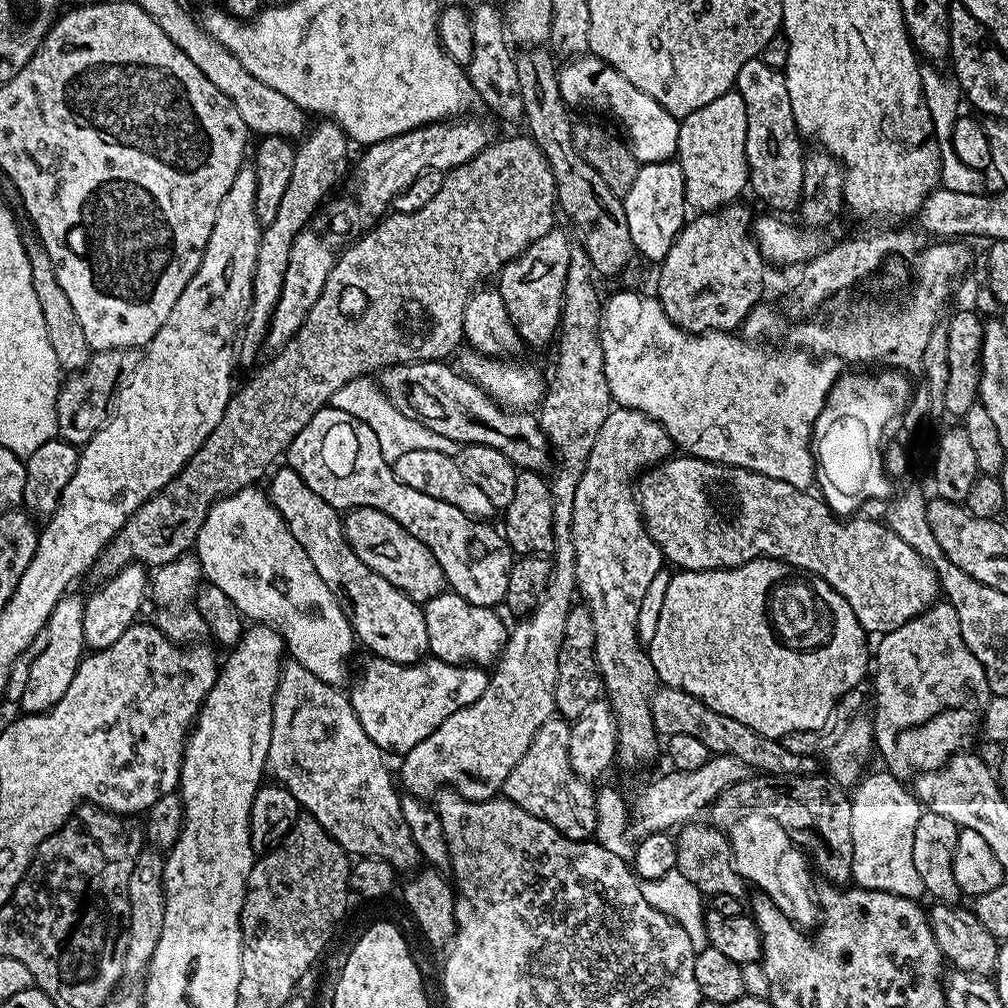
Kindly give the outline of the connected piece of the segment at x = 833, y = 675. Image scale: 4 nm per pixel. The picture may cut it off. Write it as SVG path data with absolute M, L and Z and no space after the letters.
M759 556L737 568L677 571L670 578L670 586L666 586L662 614L658 614L658 630L654 630L654 638L647 644L646 651L656 671L656 679L663 687L686 690L686 694L694 694L694 698L710 706L710 710L718 710L718 714L726 714L726 718L734 718L766 738L783 741L785 736L798 730L819 733L820 727L831 718L836 703L847 692L854 691L867 672L869 675L870 636L862 622L858 622L858 614L850 610L850 602L827 584L824 592L828 592L828 604L836 608L836 640L828 644L828 652L796 656L796 652L776 648L772 636L768 636L768 628L764 628L762 586L768 588L780 567L780 561Z

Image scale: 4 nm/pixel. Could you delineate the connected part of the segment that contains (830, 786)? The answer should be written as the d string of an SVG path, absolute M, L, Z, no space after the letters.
M760 774L727 788L716 799L716 803L711 805L710 813L712 812L713 821L728 819L731 821L749 810L764 812L778 821L782 830L786 830L788 837L800 845L810 857L815 871L819 875L821 872L828 879L825 881L836 886L844 886L852 880L854 842L851 841L851 799L849 793L835 780L824 774L811 776Z

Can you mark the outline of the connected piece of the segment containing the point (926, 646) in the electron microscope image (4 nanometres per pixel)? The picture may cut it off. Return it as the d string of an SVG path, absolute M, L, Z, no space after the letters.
M946 602L933 604L920 616L898 626L898 630L883 633L879 640L880 645L874 648L876 716L871 717L875 751L884 755L887 771L899 778L915 777L918 769L939 769L957 750L965 747L963 744L975 732L977 735L978 716L968 712L968 708L988 707L990 693L982 662L970 654L962 638L962 626L958 626L958 614Z

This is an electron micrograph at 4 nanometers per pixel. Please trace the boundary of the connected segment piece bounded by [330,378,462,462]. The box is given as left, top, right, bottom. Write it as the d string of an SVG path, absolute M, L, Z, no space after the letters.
M361 378L346 382L346 386L334 390L330 404L338 410L346 410L346 414L354 414L358 422L366 422L366 426L370 426L370 430L378 434L378 446L382 446L382 458L391 462L402 458L402 454L410 454L414 450L438 450L438 454L454 457L460 453L462 445L454 442L454 438L445 438L443 434L430 430L430 426L422 426L422 422L406 418L406 414L402 414L402 410L398 410L398 406L394 406L390 398L386 398L379 383L372 381L371 384L370 381L372 380Z

